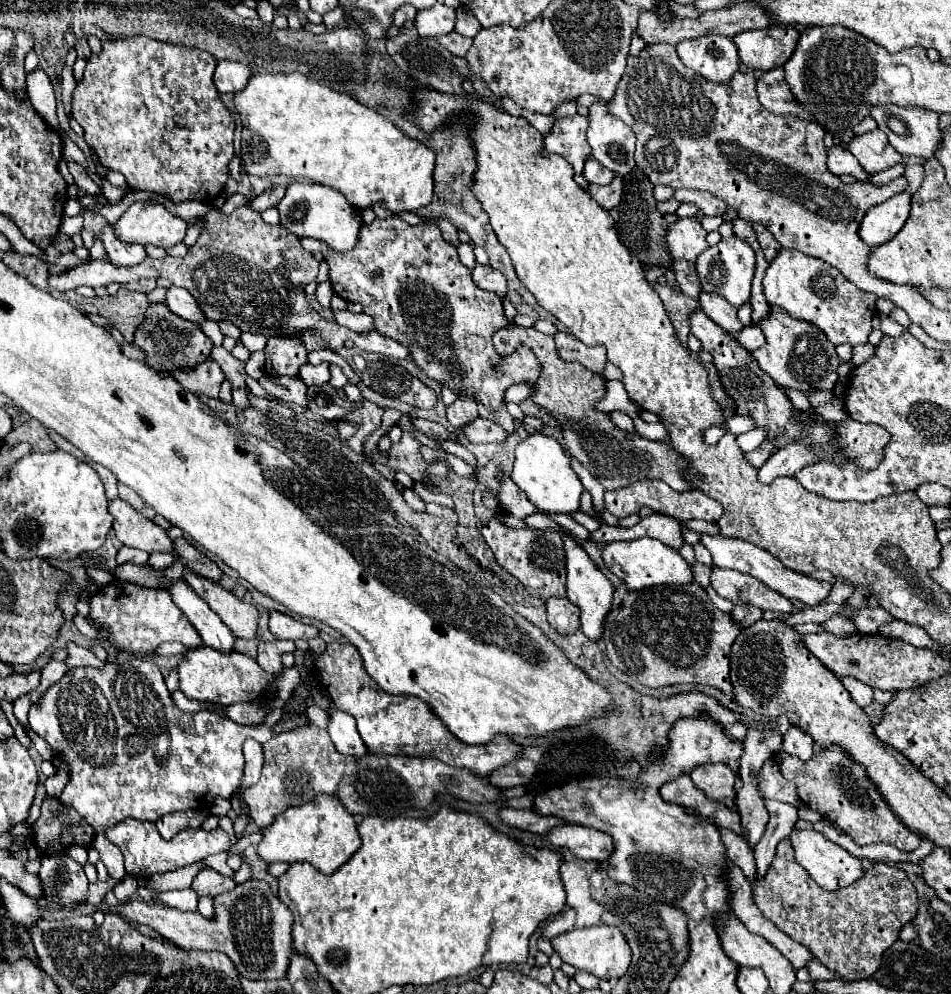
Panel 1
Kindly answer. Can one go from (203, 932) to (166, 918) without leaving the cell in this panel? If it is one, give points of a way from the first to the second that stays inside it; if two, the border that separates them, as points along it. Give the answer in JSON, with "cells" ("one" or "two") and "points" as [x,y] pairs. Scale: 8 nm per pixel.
{"cells":"one","points":[[197,936]]}

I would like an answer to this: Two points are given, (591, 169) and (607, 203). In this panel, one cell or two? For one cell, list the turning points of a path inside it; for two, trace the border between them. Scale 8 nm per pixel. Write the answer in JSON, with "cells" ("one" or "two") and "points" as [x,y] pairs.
{"cells":"two","points":[[590,184],[594,183],[597,185],[604,186],[610,185],[613,182],[613,179],[618,176]]}

